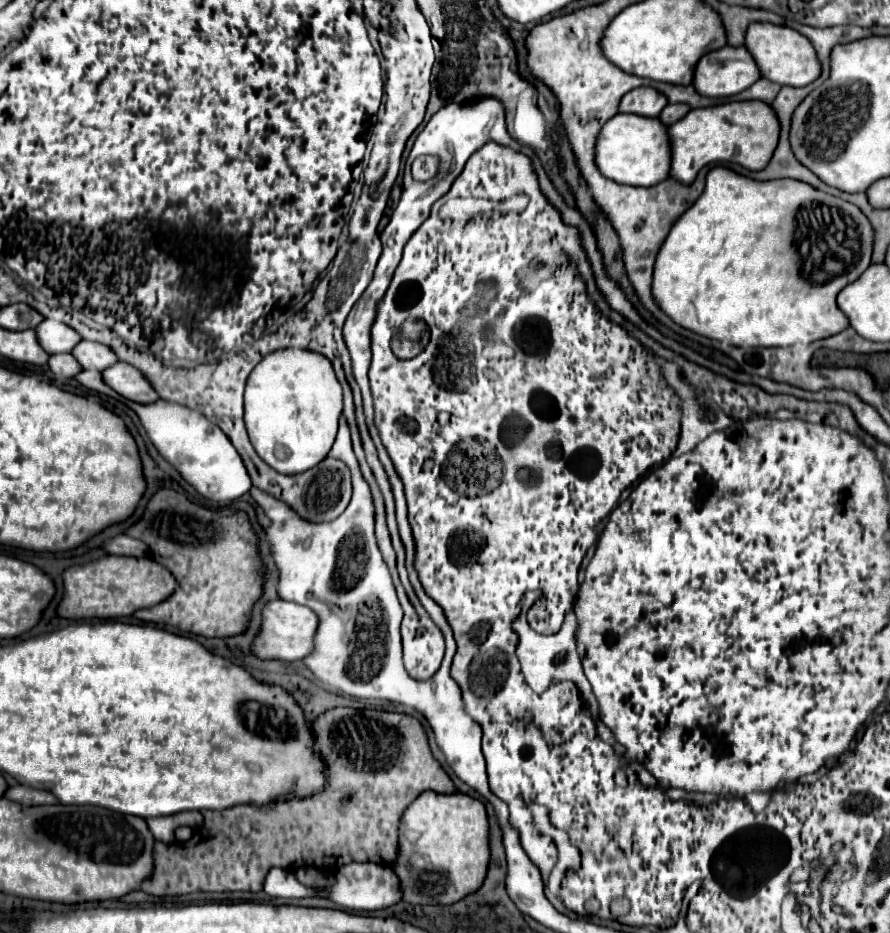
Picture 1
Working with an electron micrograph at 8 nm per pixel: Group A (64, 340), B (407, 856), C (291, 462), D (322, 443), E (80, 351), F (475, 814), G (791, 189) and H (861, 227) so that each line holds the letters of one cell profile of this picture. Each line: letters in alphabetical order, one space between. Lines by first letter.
A
B F
C D
E
G H

